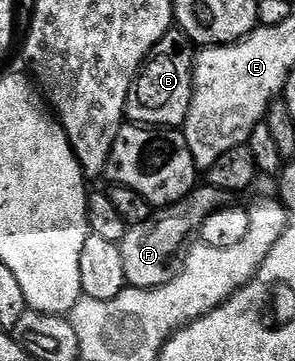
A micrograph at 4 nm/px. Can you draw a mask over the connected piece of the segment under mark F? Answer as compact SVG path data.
M201 183L177 204L162 208L161 217L159 213L148 217L143 223L128 226L120 243L126 286L135 289L157 289L169 282L175 276L175 266L183 250L200 234L203 219L230 204L230 201L230 194L224 193L222 189Z

